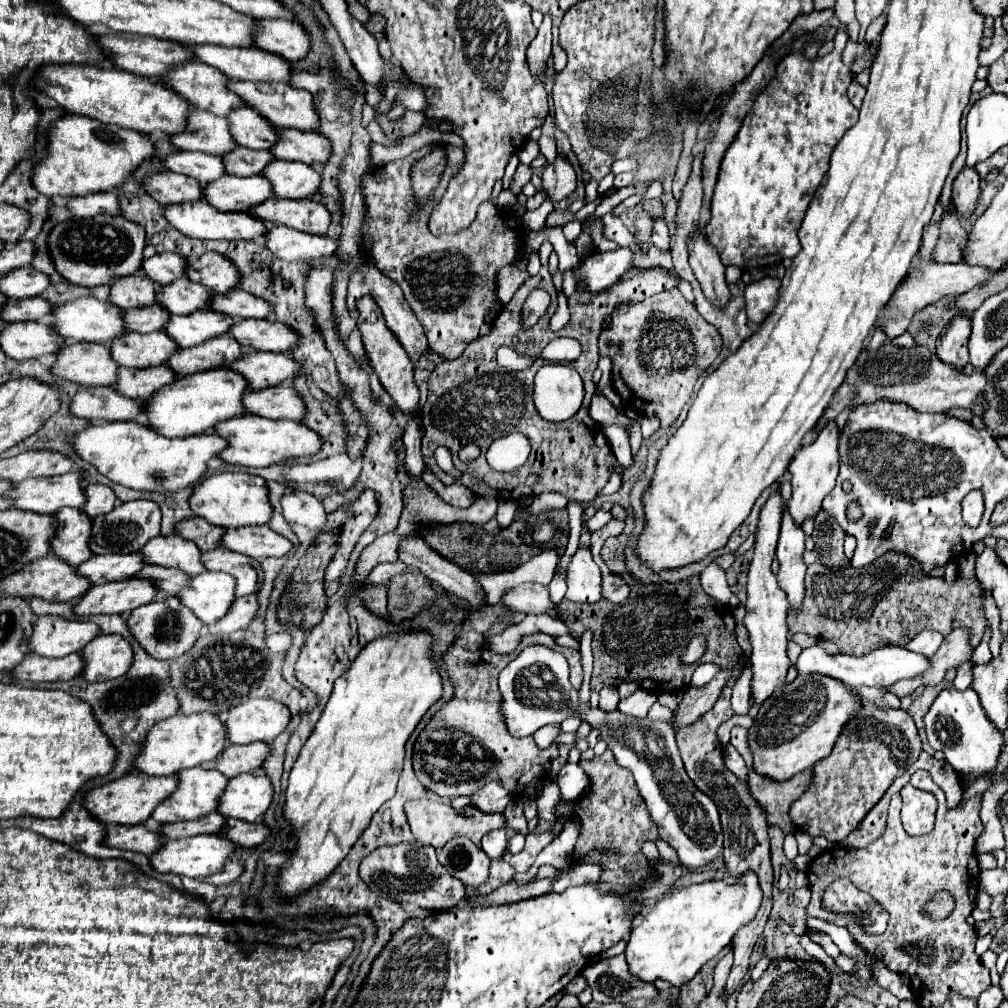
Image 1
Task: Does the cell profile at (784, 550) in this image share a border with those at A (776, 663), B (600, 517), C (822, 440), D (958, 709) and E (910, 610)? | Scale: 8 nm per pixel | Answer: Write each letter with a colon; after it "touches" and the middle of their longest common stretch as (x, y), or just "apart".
A: touches (778, 530)
B: apart
C: touches (791, 515)
D: apart
E: touches (803, 589)

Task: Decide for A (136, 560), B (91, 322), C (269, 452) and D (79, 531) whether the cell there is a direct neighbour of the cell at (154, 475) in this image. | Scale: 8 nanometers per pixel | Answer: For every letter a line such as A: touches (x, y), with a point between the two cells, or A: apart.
A: apart
B: apart
C: touches (224, 439)
D: apart

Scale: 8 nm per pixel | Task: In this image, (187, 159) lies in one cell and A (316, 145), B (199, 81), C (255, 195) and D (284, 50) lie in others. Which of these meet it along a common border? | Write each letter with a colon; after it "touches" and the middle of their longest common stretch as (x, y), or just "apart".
A: apart
B: apart
C: touches (216, 179)
D: apart

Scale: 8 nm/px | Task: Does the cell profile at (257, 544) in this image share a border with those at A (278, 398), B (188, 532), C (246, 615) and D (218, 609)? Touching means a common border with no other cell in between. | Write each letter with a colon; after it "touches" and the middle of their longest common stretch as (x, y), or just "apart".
A: apart
B: touches (222, 538)
C: apart
D: apart

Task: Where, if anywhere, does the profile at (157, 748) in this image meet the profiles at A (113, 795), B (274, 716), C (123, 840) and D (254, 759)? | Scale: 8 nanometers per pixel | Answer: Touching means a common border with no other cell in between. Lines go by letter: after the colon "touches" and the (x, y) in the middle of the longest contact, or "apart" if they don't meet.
A: touches (155, 775)
B: touches (227, 733)
C: apart
D: touches (222, 752)

